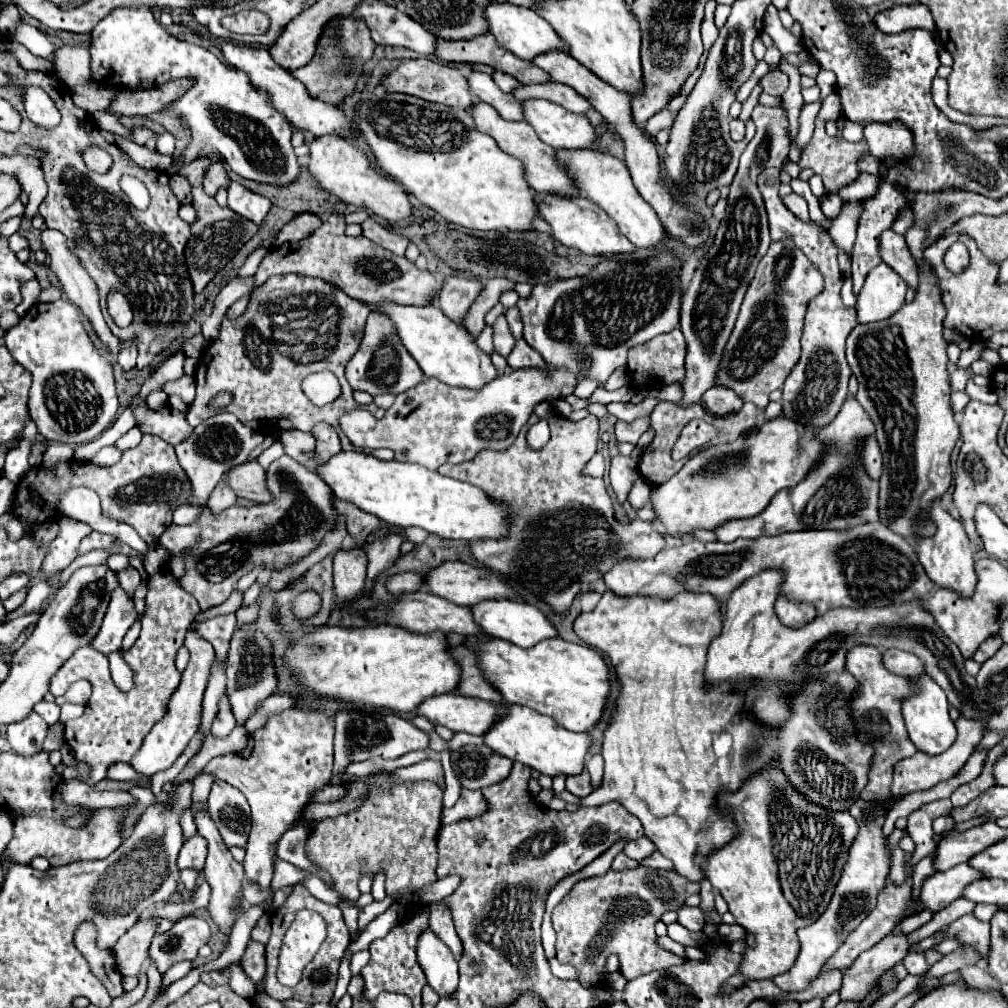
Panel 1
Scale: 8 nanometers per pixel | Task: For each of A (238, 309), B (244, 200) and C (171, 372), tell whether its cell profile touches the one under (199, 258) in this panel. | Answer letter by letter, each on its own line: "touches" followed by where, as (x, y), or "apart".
A: apart
B: touches (244, 217)
C: apart

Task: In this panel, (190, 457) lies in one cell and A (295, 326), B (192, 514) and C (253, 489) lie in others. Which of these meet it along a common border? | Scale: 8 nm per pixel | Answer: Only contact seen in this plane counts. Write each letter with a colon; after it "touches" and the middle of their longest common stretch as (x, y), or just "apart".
A: touches (235, 416)
B: touches (194, 505)
C: touches (235, 465)

